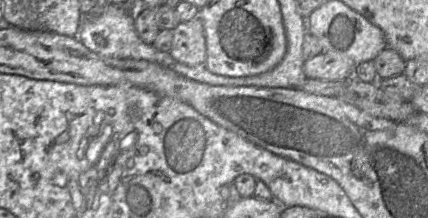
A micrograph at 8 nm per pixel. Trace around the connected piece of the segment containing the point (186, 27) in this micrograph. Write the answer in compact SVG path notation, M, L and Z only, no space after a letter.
M199 16L180 22L173 29L170 54L176 61L189 66L205 64L207 57L205 30Z

